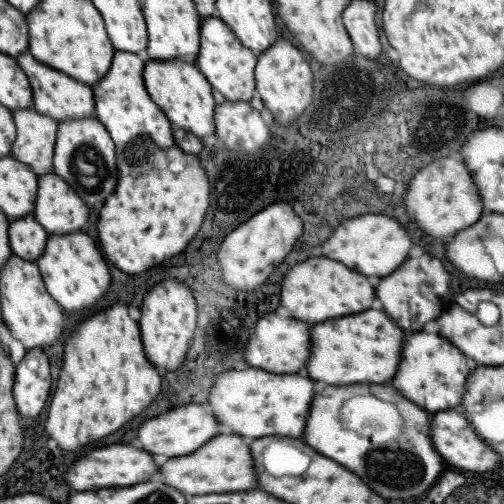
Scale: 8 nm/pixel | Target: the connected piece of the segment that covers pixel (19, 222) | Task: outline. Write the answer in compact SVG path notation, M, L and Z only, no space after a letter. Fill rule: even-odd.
M32 213L8 221L7 234L10 252L23 260L33 262L43 252L49 235L34 219Z

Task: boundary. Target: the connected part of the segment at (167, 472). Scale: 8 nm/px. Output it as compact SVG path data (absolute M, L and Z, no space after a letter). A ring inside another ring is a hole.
M238 434L213 436L205 446L197 448L197 452L181 456L181 458L169 458L165 464L159 466L159 476L167 486L173 486L175 490L183 494L205 494L205 492L239 492L239 490L253 490L257 488L249 447L241 442Z

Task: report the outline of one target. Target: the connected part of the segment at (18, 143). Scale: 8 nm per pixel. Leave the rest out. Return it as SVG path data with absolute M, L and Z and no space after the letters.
M33 108L11 113L16 133L9 156L30 166L36 176L51 173L58 123Z

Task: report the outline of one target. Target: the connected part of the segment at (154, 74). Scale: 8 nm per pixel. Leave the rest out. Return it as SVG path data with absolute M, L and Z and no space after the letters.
M145 58L142 79L149 98L165 113L173 128L182 128L200 141L205 137L216 136L212 117L215 104L211 97L211 86L191 61L154 61Z

